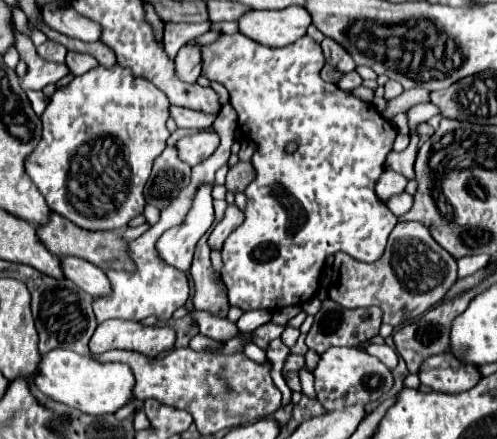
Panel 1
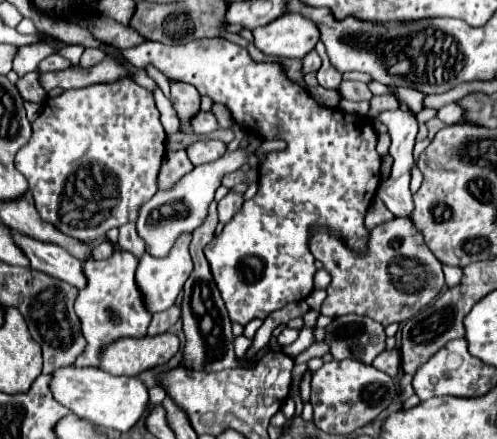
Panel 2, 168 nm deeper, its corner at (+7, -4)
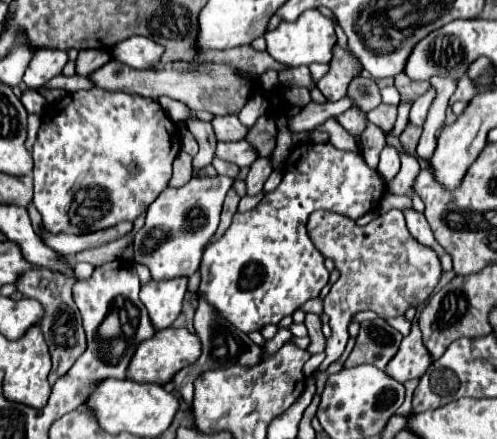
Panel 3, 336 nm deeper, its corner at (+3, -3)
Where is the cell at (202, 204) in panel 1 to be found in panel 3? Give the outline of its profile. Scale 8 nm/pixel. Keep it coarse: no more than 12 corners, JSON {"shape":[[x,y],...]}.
{"shape":[[189,278],[149,280],[141,286],[157,330],[183,310]]}

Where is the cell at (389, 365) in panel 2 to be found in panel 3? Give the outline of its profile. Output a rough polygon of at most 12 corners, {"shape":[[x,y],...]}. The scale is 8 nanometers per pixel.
{"shape":[[413,324],[385,372],[397,382],[421,378],[431,366]]}

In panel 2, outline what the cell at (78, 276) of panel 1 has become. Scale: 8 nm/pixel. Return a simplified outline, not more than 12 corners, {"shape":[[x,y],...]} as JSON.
{"shape":[[13,233],[31,267],[83,289],[83,263],[55,243]]}

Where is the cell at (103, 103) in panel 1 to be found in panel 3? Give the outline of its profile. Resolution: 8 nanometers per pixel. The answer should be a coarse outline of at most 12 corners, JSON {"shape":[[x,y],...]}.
{"shape":[[101,88],[45,108],[33,204],[51,234],[135,222],[177,126]]}

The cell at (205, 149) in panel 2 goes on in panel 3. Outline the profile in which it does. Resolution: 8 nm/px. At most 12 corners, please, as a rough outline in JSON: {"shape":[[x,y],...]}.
{"shape":[[217,142],[215,156],[237,166],[251,166],[257,150],[239,142]]}

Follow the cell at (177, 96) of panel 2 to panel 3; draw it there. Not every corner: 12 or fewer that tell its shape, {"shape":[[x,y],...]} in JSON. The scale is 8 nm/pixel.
{"shape":[[193,110],[185,120],[199,152],[193,170],[211,164],[217,138],[211,122],[199,120]]}

